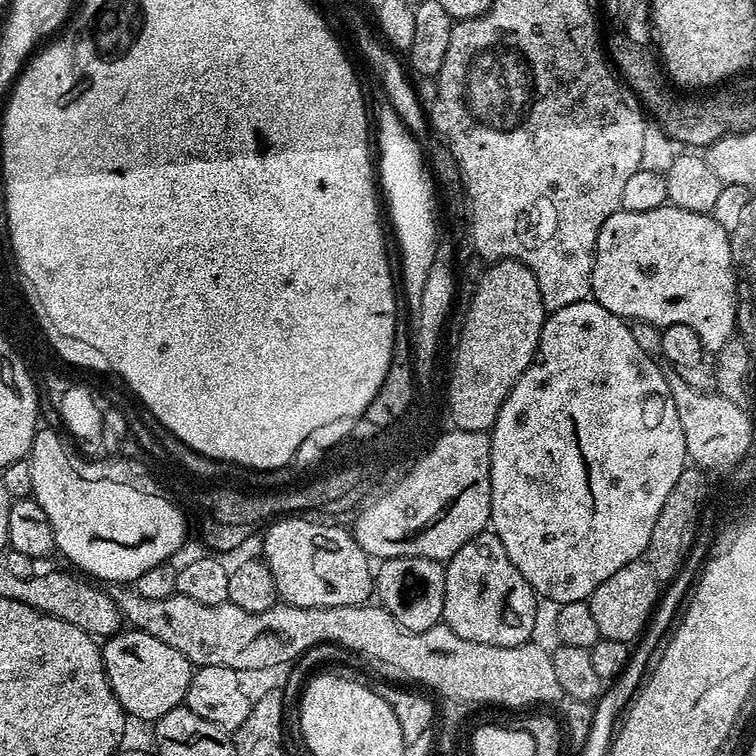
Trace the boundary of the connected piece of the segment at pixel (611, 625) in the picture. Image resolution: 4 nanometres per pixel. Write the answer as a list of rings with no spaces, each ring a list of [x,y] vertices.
[[[641,558],[631,560],[629,564],[622,566],[622,570],[610,574],[610,578],[606,578],[602,586],[595,588],[587,601],[601,637],[631,645],[643,636],[661,595],[662,583],[655,577],[654,570],[647,561]]]

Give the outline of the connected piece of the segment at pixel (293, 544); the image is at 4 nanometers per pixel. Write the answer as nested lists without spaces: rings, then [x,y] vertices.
[[[292,514],[272,521],[263,536],[262,559],[276,583],[277,597],[283,603],[307,608],[354,606],[365,603],[373,595],[373,561],[346,530],[337,532],[314,518]]]

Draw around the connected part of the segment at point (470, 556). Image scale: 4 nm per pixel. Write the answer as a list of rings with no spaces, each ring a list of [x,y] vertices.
[[[485,530],[479,536],[468,539],[466,546],[458,550],[446,561],[444,570],[446,578],[446,602],[444,603],[443,623],[448,625],[458,638],[466,638],[470,642],[482,642],[490,646],[518,646],[527,644],[533,639],[532,631],[536,628],[536,591],[518,574],[514,562],[510,562],[510,554],[506,554],[506,546],[491,531]]]

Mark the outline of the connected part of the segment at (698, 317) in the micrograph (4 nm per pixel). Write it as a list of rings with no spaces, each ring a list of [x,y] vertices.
[[[665,206],[658,210],[615,212],[600,228],[592,267],[591,299],[625,321],[650,323],[661,330],[685,325],[698,334],[705,353],[717,353],[736,331],[736,284],[730,234],[707,212]]]

